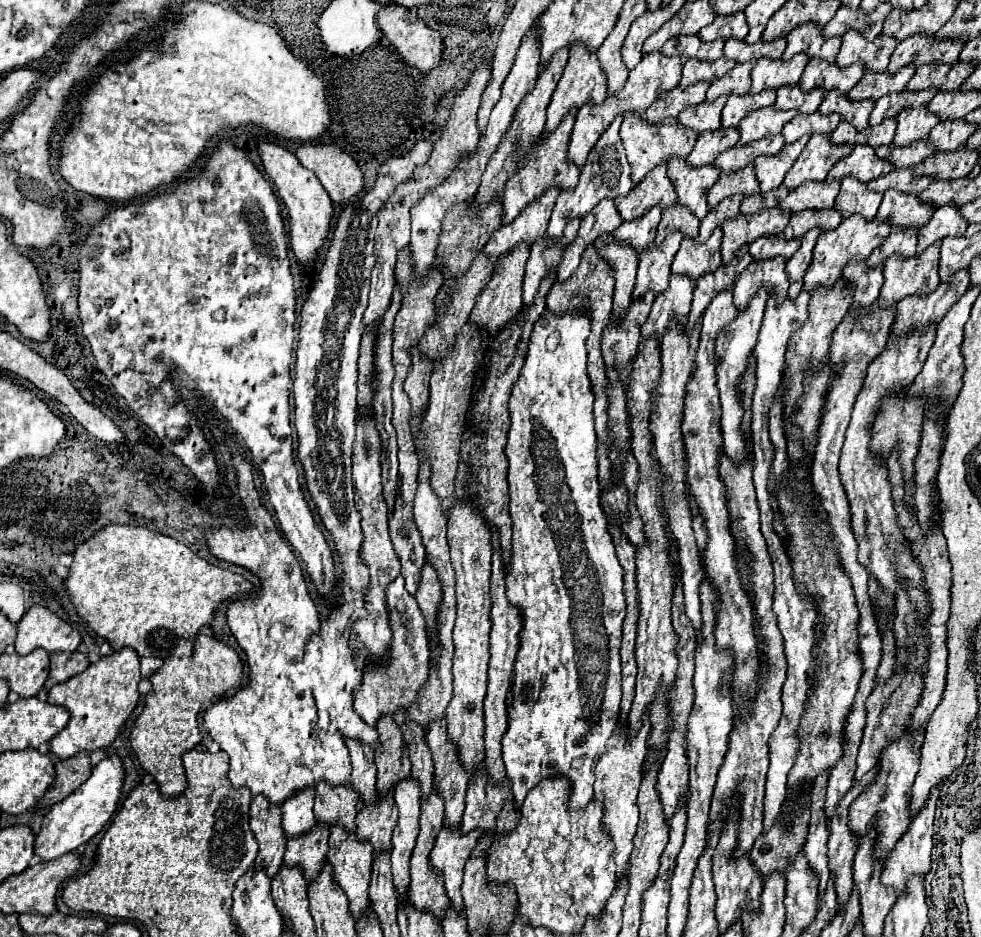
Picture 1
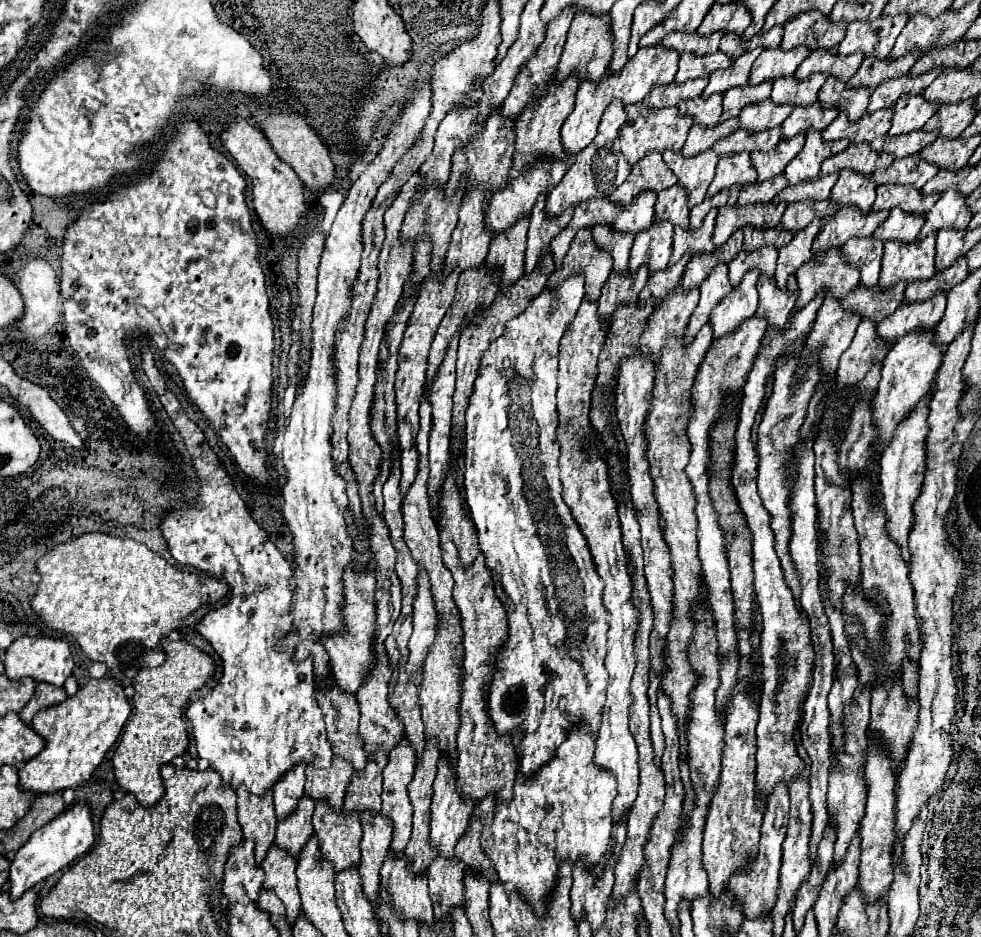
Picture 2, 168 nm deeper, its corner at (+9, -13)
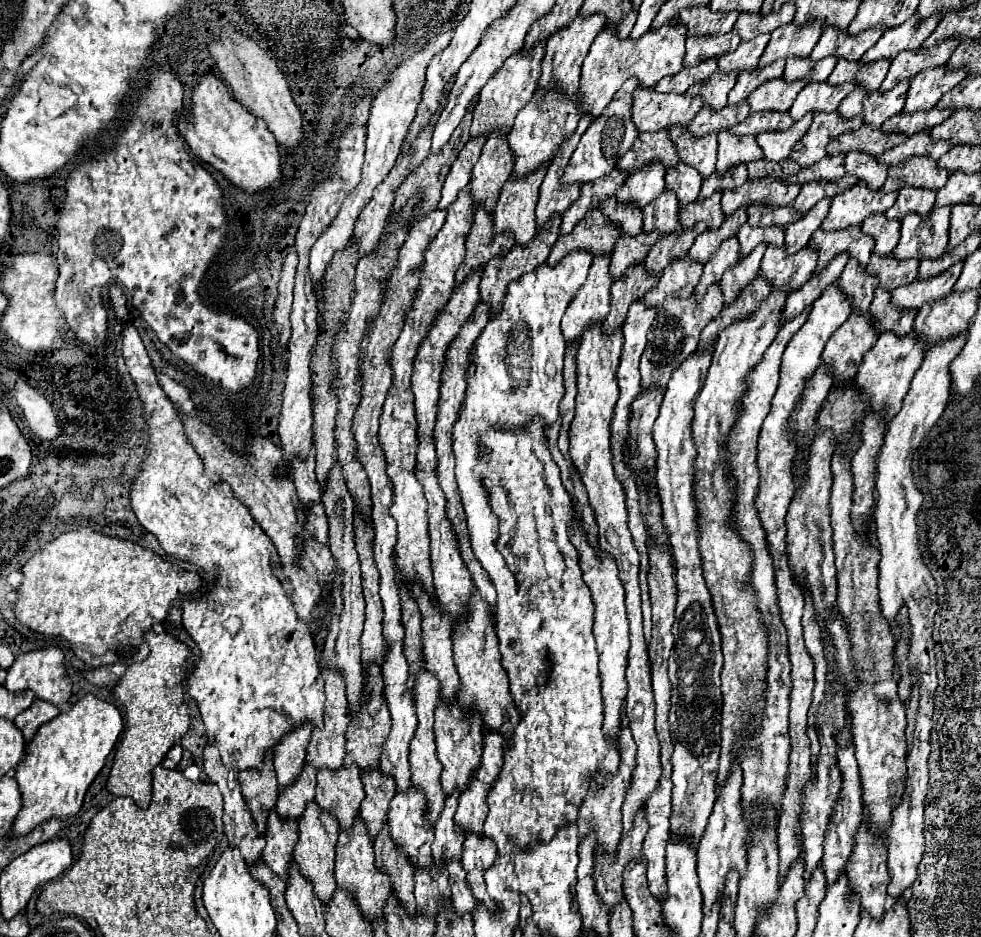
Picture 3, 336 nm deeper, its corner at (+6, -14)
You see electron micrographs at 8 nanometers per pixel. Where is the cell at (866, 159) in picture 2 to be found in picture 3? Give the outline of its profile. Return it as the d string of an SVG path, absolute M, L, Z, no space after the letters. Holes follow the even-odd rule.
M863 125L861 129L853 131L853 133L843 133L835 141L831 141L827 145L827 155L837 155L837 153L847 155L851 151L867 151L869 155L879 157L879 155L883 155L885 149L903 143L903 139L907 139L907 137L905 135L885 135L877 127Z

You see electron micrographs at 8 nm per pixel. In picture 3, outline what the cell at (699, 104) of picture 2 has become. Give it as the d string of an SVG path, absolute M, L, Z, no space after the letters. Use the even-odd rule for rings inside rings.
M715 71L707 81L697 83L693 87L689 87L685 96L693 97L699 95L705 99L705 105L709 105L711 109L723 109L727 105L727 95L733 89L737 81L737 73L719 73Z

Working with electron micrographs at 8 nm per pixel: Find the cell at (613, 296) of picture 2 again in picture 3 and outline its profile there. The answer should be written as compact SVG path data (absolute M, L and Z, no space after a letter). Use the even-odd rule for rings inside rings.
M641 233L637 237L619 237L611 255L609 273L615 279L621 279L627 271L627 267L633 267L635 263L643 263L647 257L647 251L655 245L655 239L659 239L659 233Z

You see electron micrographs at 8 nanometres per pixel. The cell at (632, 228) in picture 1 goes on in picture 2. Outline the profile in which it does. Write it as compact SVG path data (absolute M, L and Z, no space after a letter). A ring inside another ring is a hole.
M654 190L640 192L616 216L616 220L612 224L612 230L632 232L632 234L638 234L638 232L646 230L648 224L652 224L652 220L654 220L654 204L656 204L656 192Z

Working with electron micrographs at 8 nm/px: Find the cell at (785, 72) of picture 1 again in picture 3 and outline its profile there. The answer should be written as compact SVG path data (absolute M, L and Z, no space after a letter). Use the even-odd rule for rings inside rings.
M795 23L779 27L771 33L771 39L759 59L759 67L767 67L775 59L787 59L787 57L799 57L805 59L817 45L819 37L823 33L821 23L809 23L805 29L797 29Z

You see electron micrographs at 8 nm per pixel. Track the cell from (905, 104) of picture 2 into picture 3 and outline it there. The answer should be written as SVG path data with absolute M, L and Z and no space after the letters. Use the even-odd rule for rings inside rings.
M945 67L921 71L917 77L911 79L903 113L913 115L919 111L929 111L947 91L951 91L951 87L955 87L963 79L965 79L965 69L953 73L947 73Z

